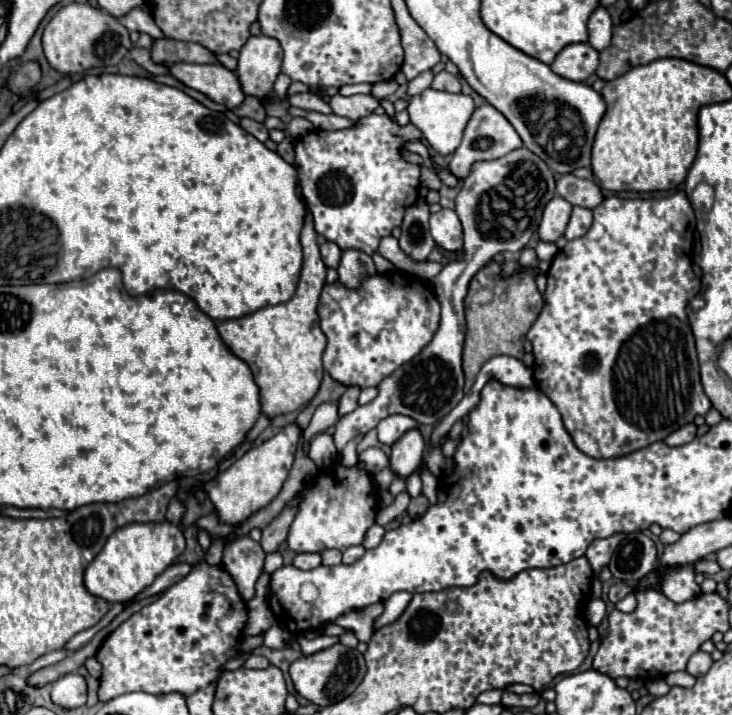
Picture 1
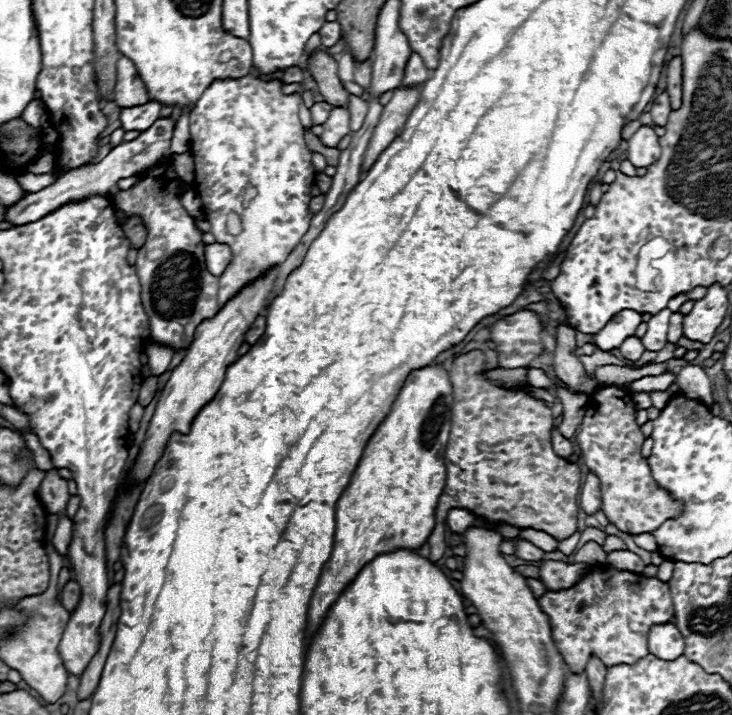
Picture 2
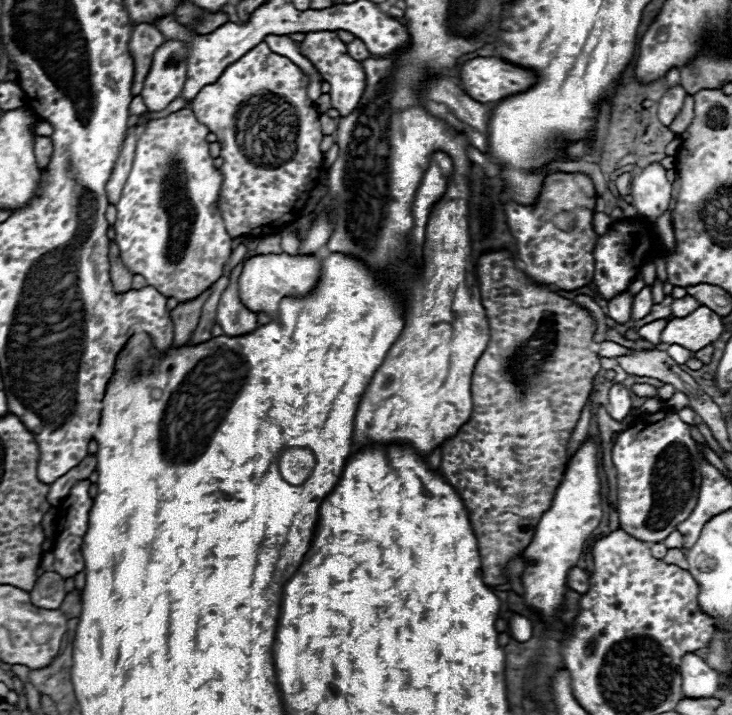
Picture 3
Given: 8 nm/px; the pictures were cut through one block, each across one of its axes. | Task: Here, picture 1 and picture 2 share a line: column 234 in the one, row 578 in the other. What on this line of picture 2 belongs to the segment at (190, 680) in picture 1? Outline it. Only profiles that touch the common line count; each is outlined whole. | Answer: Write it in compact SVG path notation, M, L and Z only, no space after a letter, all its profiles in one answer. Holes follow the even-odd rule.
M596 566L576 586L560 592L546 592L538 598L548 616L552 640L570 670L582 672L592 654L606 666L634 664L648 654L648 630L652 624L664 624L674 618L670 586L658 578L618 572Z

